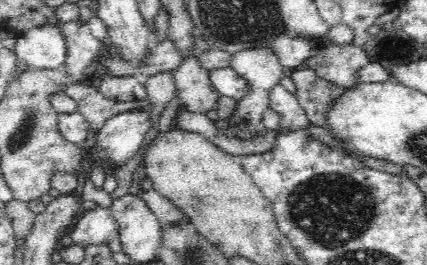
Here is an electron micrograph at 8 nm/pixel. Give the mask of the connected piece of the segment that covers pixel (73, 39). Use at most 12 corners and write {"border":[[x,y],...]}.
{"border":[[81,16],[61,24],[69,49],[65,69],[81,78],[105,48]]}

